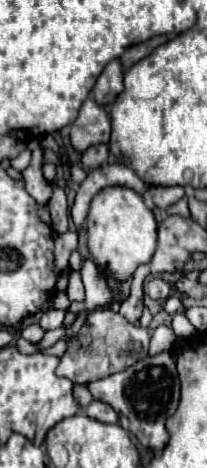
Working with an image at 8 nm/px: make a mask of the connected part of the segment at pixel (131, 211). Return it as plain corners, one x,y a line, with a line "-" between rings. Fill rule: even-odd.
108,187
92,199
86,217
86,231
88,251
94,263
102,269
108,269
118,283
124,283
138,265
148,263
152,259
152,253
156,251
156,219
152,211
144,205
144,199
128,187

